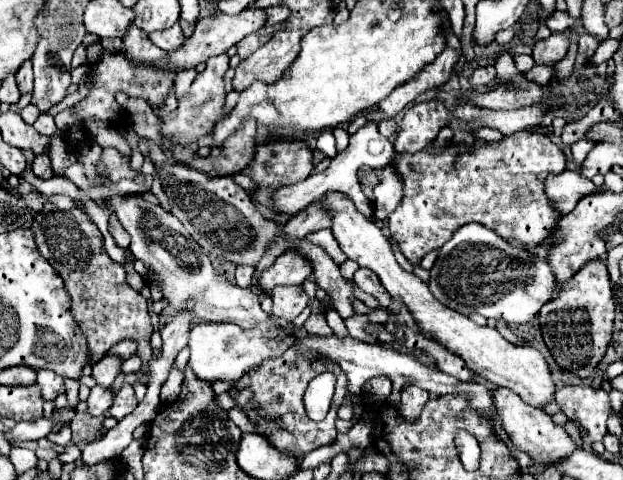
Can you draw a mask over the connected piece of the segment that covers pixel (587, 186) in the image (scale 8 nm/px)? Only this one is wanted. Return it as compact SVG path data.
M562 171L560 175L550 175L546 179L546 195L562 215L570 213L584 195L600 191L604 191L604 187L598 187L590 179L584 179L580 171Z

